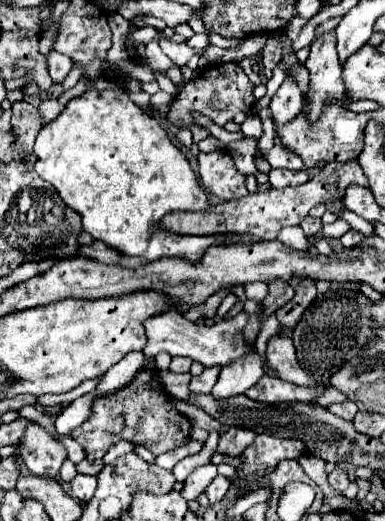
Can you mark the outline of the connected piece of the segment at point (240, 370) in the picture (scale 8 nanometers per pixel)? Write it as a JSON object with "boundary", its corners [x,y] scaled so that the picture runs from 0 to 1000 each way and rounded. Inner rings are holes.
{"boundary":[[[662,676],[647,687],[626,687],[621,695],[605,695],[600,702],[584,702],[574,710],[569,729],[553,741],[548,756],[553,756],[558,768],[600,764],[600,760],[652,745],[683,718],[688,718],[683,714],[683,691]]]}

